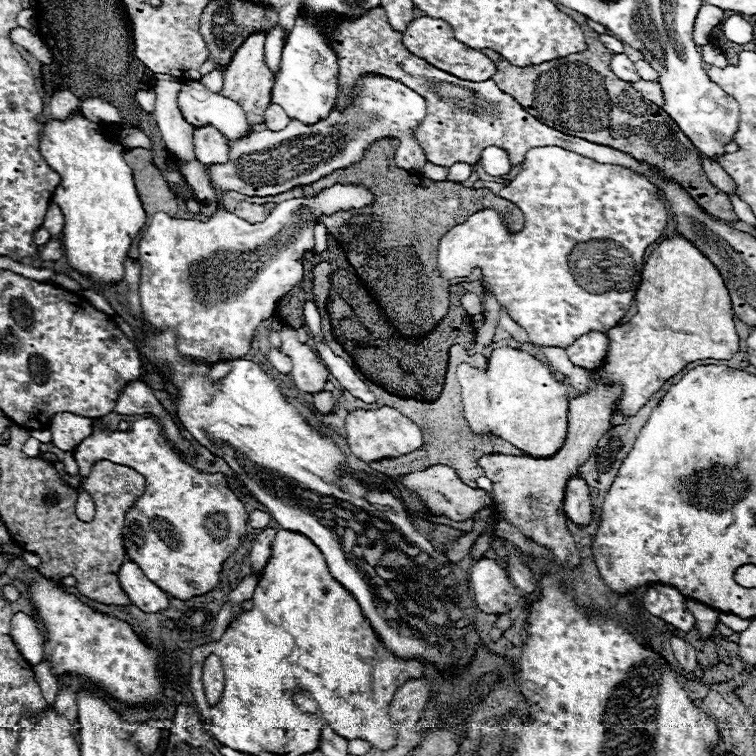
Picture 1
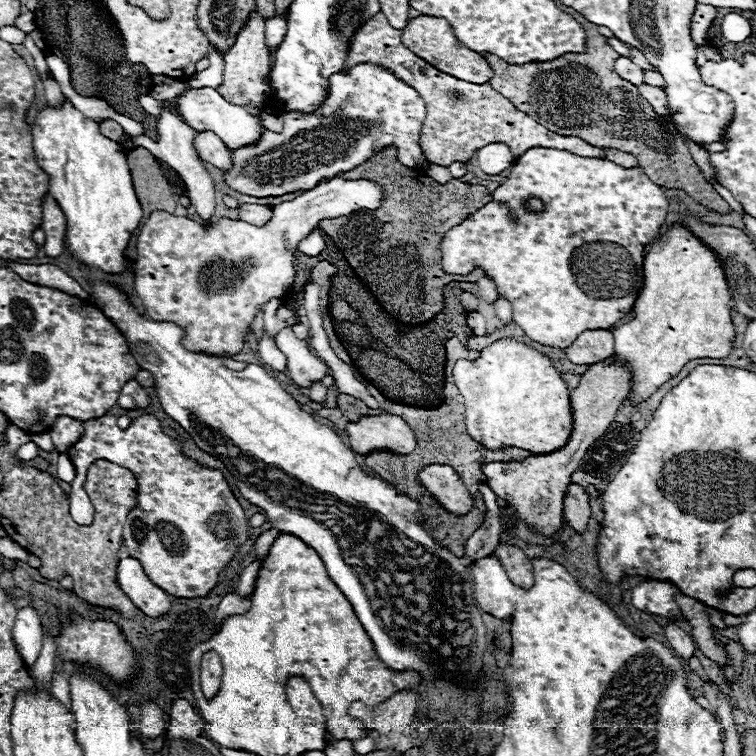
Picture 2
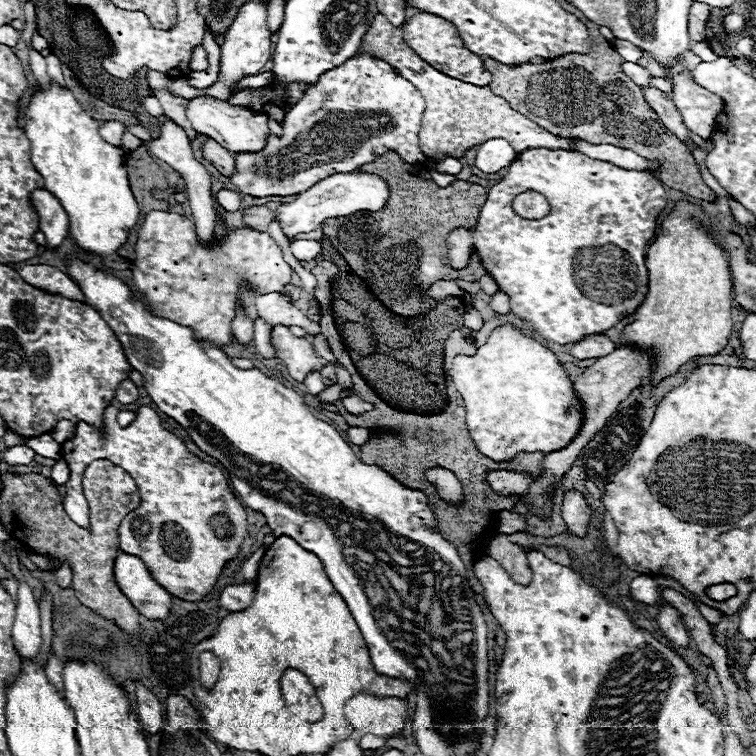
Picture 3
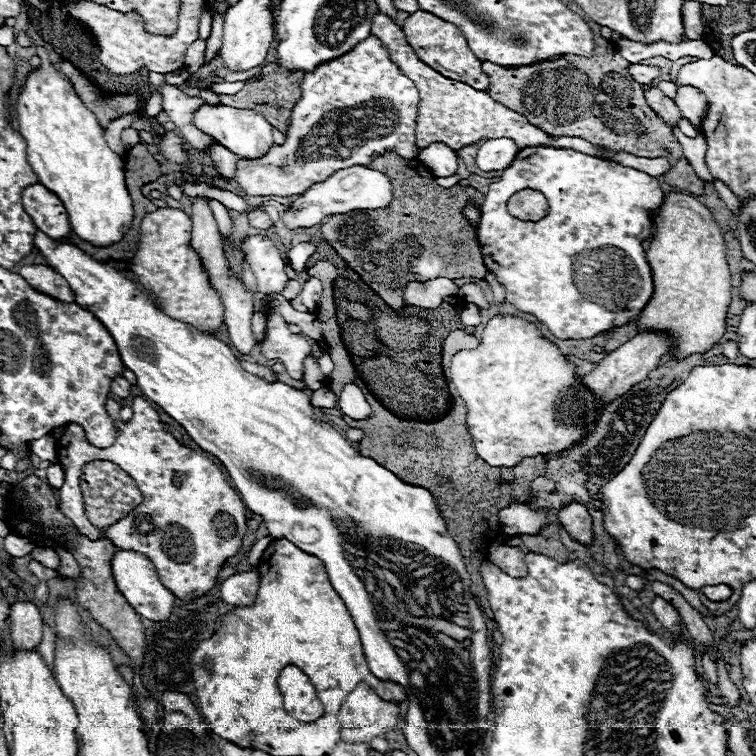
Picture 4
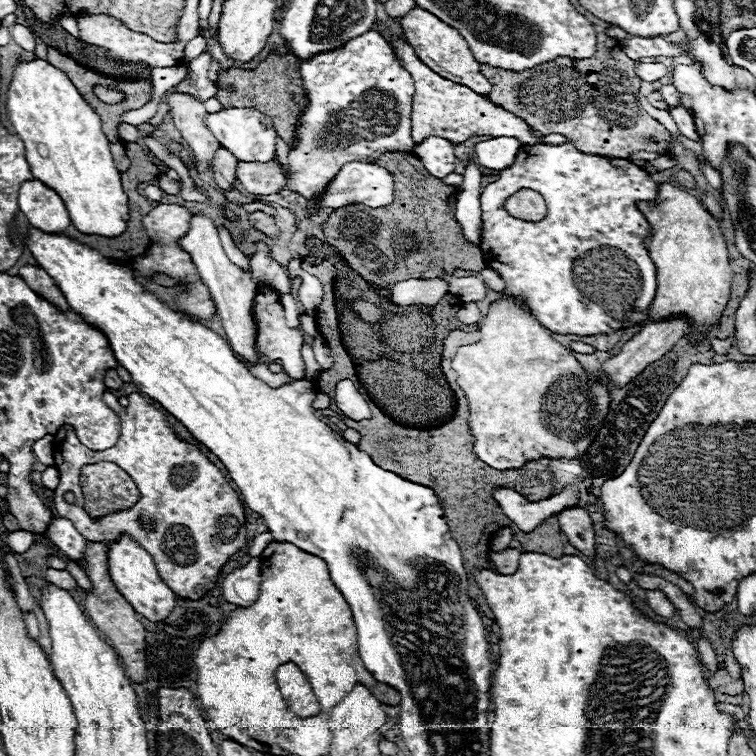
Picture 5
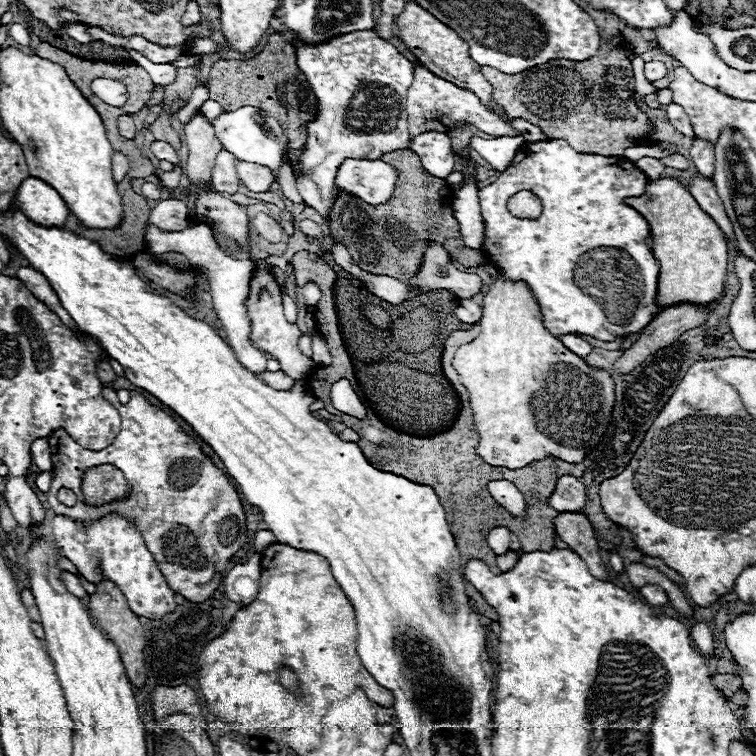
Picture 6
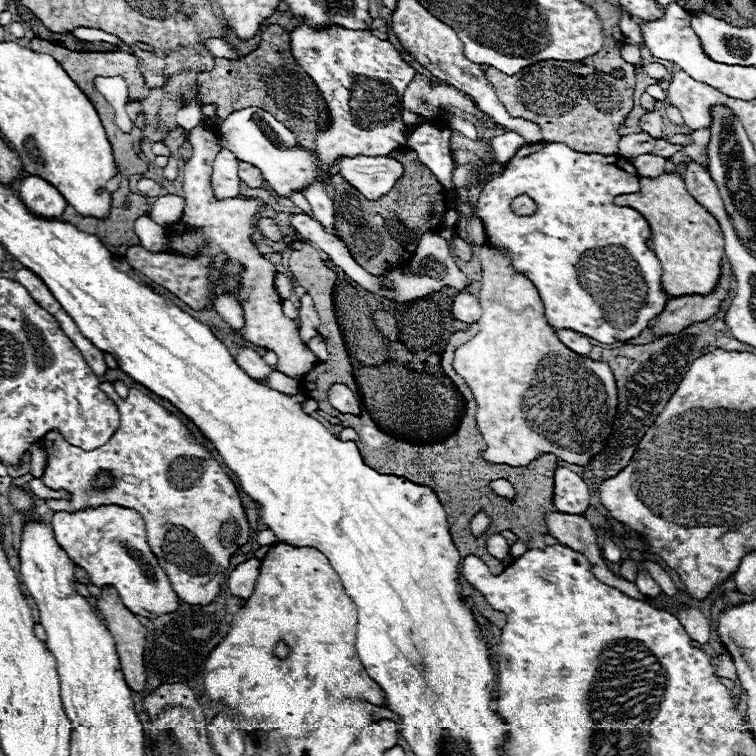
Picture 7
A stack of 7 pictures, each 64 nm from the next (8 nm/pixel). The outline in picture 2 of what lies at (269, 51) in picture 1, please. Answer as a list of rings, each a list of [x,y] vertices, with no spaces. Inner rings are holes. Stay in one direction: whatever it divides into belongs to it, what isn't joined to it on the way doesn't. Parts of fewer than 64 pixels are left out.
[[[276,16],[276,18],[272,18],[272,20],[266,22],[266,44],[268,44],[270,54],[276,52],[276,48],[278,48],[280,42],[284,40],[286,28],[288,28],[288,26],[286,26],[286,22],[284,22],[280,16]]]

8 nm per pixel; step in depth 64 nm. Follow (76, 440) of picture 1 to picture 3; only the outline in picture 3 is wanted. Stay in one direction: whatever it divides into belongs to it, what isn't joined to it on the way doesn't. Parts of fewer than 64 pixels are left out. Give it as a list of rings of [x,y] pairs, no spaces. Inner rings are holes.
[[[60,420],[54,428],[52,428],[52,438],[58,442],[58,444],[64,444],[66,440],[70,440],[76,432],[76,424],[70,422],[70,420]]]

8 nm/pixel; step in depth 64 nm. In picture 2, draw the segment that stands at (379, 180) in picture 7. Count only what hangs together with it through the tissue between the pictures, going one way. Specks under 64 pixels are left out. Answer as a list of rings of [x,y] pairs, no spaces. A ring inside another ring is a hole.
[[[332,178],[328,182],[320,182],[316,188],[306,190],[302,196],[282,202],[272,208],[272,218],[264,226],[252,226],[242,220],[230,220],[220,216],[218,222],[210,222],[208,226],[194,222],[184,216],[174,216],[168,212],[152,212],[144,222],[138,244],[136,244],[136,264],[134,264],[134,288],[144,306],[144,312],[150,320],[156,322],[174,322],[176,326],[184,328],[182,344],[192,352],[204,354],[238,354],[244,348],[244,338],[254,322],[256,314],[262,306],[272,300],[280,298],[288,292],[296,278],[296,252],[298,244],[308,238],[312,230],[324,218],[348,216],[360,208],[376,210],[382,200],[382,188],[370,180],[342,180]]]

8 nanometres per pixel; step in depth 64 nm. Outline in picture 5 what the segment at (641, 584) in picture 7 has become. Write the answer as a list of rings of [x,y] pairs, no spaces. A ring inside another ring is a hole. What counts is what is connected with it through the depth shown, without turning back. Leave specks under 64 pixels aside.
[[[648,590],[646,592],[646,602],[648,606],[662,618],[670,620],[674,616],[674,606],[670,604],[670,600],[660,592],[660,590]]]

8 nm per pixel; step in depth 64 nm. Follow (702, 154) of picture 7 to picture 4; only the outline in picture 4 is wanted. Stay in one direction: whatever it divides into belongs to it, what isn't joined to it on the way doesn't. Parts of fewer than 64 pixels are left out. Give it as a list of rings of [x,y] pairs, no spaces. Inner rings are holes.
[[[716,180],[714,182],[714,188],[718,190],[718,194],[720,194],[720,198],[726,202],[726,206],[730,208],[730,212],[732,214],[738,214],[738,208],[740,208],[740,204],[738,204],[738,200],[736,200],[736,196],[724,186],[724,184],[720,184],[720,180]]]

